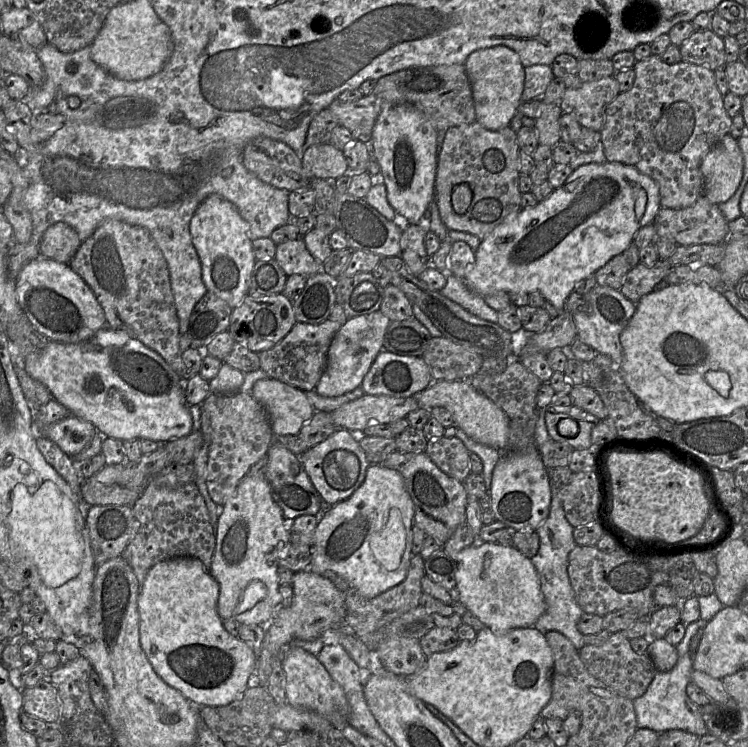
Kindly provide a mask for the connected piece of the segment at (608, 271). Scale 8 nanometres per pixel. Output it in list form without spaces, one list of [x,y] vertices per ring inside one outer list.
[[[632,242],[624,252],[614,256],[595,272],[597,284],[620,290],[625,276],[638,263],[639,248]]]

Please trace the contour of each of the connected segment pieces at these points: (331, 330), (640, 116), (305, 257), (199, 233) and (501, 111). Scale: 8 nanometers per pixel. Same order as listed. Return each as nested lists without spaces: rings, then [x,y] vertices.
[[[327,319],[320,324],[296,322],[290,332],[271,349],[258,352],[260,369],[270,378],[302,391],[314,390],[326,365],[330,344],[343,324]]]
[[[653,54],[636,61],[633,69],[633,86],[628,91],[620,92],[605,111],[605,122],[600,131],[605,157],[609,162],[633,166],[654,179],[659,187],[661,207],[689,207],[703,195],[704,180],[700,170],[703,158],[731,131],[732,118],[724,108],[714,71],[685,61],[667,64]]]
[[[303,237],[276,246],[275,260],[287,276],[304,275],[307,278],[322,270],[322,264],[309,252]]]
[[[211,194],[194,213],[190,221],[190,234],[201,262],[202,280],[207,290],[234,309],[248,295],[256,262],[249,223],[233,203],[218,194]]]
[[[497,45],[470,53],[464,66],[472,88],[476,121],[492,131],[509,126],[522,103],[525,67],[519,55],[507,46]]]

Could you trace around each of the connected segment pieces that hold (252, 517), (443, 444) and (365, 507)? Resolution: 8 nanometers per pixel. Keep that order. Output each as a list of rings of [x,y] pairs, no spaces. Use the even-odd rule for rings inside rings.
[[[263,473],[246,475],[223,504],[209,571],[219,584],[217,611],[222,620],[232,618],[241,624],[263,627],[274,608],[282,607],[277,570],[280,552],[290,539],[292,521],[284,518]]]
[[[456,436],[428,440],[425,452],[451,478],[464,482],[471,473],[470,451]]]
[[[371,464],[366,471],[365,480],[346,500],[339,502],[333,506],[321,510],[317,517],[318,526],[315,532],[315,540],[311,546],[311,562],[306,566],[305,571],[323,575],[326,571],[333,571],[345,578],[350,587],[355,588],[365,598],[374,598],[388,589],[400,584],[405,580],[412,555],[412,542],[414,525],[414,503],[406,489],[405,481],[400,472],[395,469],[388,468],[382,464]]]

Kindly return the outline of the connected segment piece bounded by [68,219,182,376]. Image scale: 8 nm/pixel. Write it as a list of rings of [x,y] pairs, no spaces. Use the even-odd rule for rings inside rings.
[[[107,219],[96,228],[88,239],[81,243],[68,265],[95,294],[104,311],[107,326],[122,330],[141,341],[145,346],[157,352],[181,376],[182,352],[179,348],[179,320],[171,290],[168,264],[146,228],[120,220]]]

